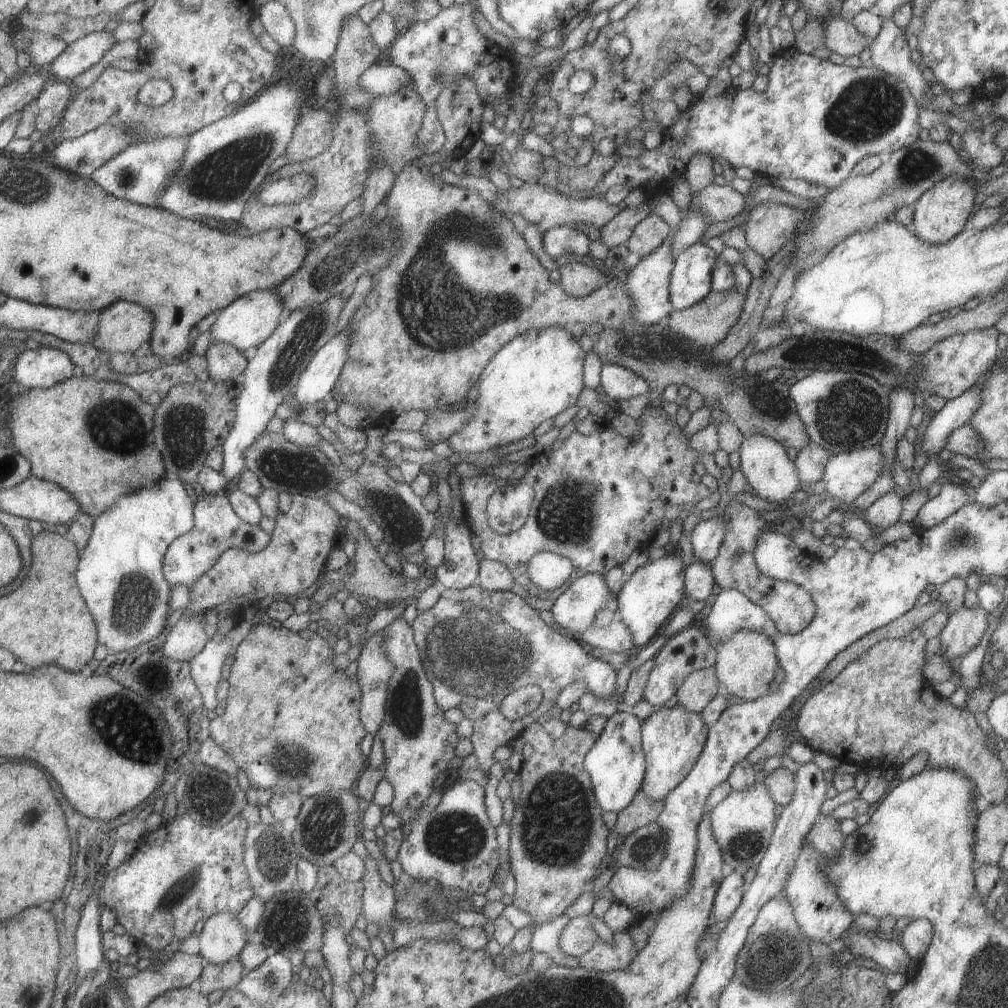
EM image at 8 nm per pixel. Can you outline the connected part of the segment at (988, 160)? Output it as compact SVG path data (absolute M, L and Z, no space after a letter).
M997 119L990 125L985 125L979 131L970 129L961 135L962 149L969 154L969 164L972 168L991 169L998 165L1004 155L999 147L995 146L992 136L997 129L1002 129L1003 119Z

